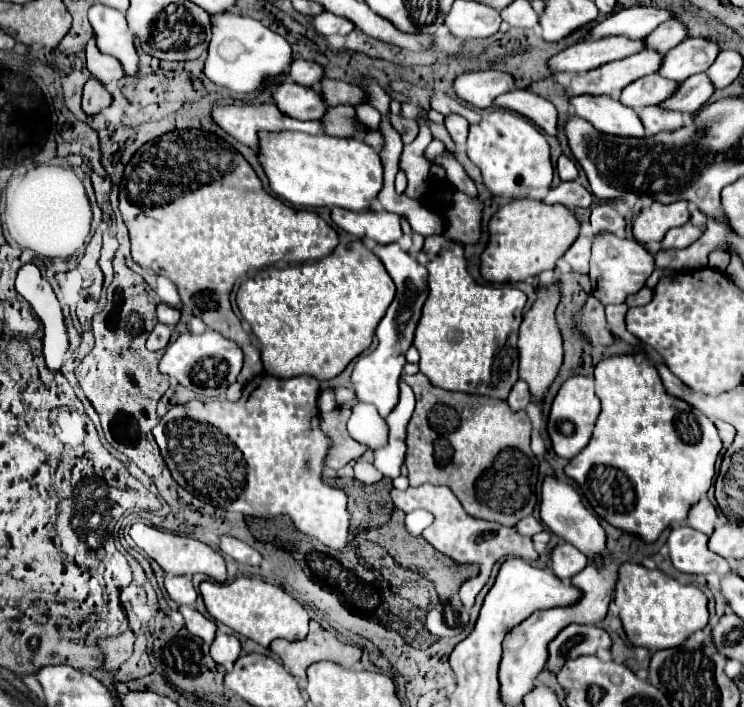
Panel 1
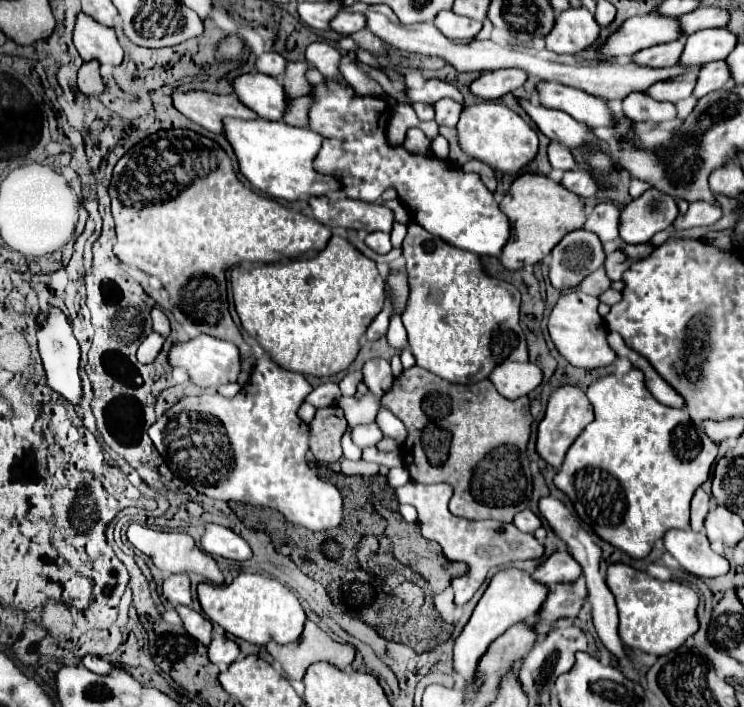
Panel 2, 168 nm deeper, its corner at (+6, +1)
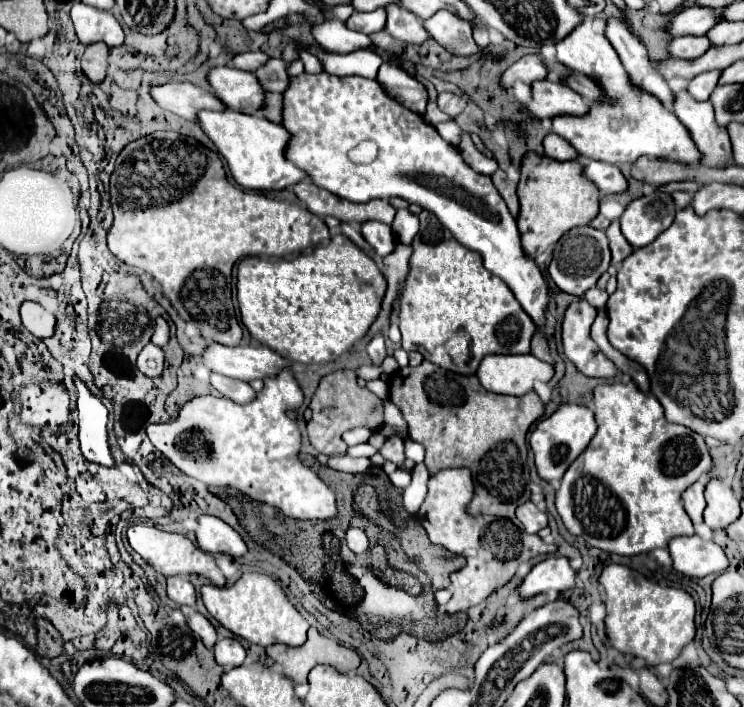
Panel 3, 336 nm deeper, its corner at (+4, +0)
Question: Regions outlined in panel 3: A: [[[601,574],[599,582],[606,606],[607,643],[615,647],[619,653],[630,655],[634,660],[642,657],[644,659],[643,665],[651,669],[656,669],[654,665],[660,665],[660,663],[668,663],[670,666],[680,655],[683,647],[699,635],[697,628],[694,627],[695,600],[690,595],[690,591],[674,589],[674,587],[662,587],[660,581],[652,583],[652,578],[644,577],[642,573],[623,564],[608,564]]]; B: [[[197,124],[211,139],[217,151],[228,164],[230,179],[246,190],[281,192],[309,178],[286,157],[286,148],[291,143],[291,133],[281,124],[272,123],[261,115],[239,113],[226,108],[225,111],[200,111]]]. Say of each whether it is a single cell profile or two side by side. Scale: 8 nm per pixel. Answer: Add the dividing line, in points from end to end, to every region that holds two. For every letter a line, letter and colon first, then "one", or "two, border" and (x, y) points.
A: one
B: one

